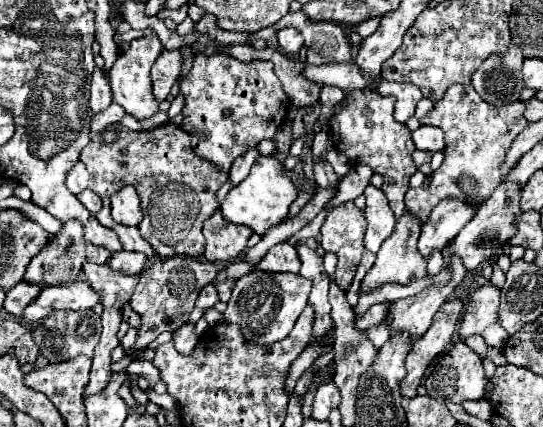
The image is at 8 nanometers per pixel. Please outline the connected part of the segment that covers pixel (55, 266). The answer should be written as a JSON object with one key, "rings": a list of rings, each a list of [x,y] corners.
{"rings":[[[78,220],[64,222],[62,230],[52,236],[48,246],[32,258],[24,280],[30,284],[68,284],[76,282],[78,274],[82,272],[82,264],[86,260],[86,240],[84,228]]]}

